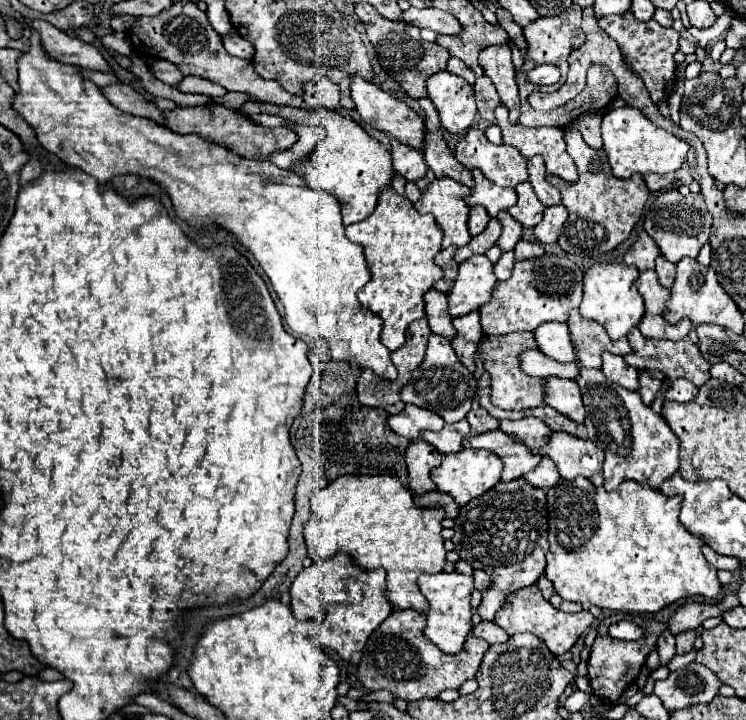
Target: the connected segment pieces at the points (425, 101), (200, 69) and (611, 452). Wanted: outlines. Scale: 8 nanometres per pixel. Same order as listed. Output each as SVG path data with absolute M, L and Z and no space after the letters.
M421 98L419 100L423 112L429 112L429 116L425 118L427 124L427 134L425 134L425 146L423 146L423 156L427 166L435 172L437 178L453 178L455 182L461 182L469 188L473 188L473 176L469 170L463 170L463 166L459 166L459 162L455 160L453 152L447 148L445 140L443 140L443 130L439 126L439 118L433 106L433 102L429 98Z
M179 2L173 4L169 10L157 16L141 16L129 30L129 40L135 40L135 44L143 50L147 50L155 58L169 60L177 64L185 76L197 74L201 78L207 78L215 84L221 84L223 88L231 92L243 92L251 96L253 100L261 102L275 102L275 104L287 104L287 106L305 106L303 98L291 96L285 90L281 90L279 82L261 78L249 60L235 58L223 50L221 36L211 28L205 12L197 8L195 2Z
M581 368L577 384L587 408L585 426L589 430L589 440L605 452L605 490L611 492L625 480L635 480L639 484L659 488L661 482L679 472L679 438L671 432L661 414L643 404L639 392L607 384L607 378L603 378L601 370L587 368Z

